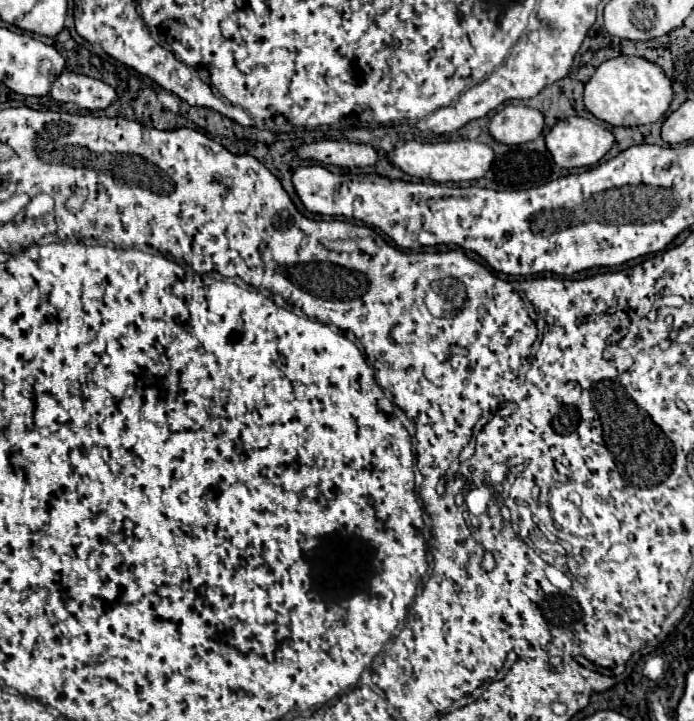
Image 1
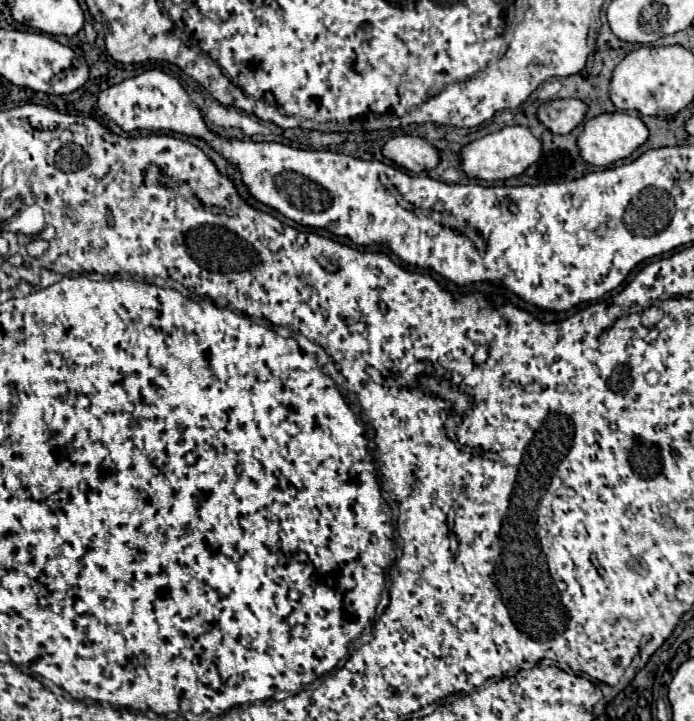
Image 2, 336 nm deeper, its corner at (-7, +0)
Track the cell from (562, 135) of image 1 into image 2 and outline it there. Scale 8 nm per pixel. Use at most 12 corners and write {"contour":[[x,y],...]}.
{"contour":[[603,113],[577,139],[585,163],[605,167],[647,141],[639,117]]}

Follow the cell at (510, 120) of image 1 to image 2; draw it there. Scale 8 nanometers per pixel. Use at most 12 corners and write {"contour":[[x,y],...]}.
{"contour":[[555,99],[537,119],[555,135],[573,131],[585,117],[579,99]]}

